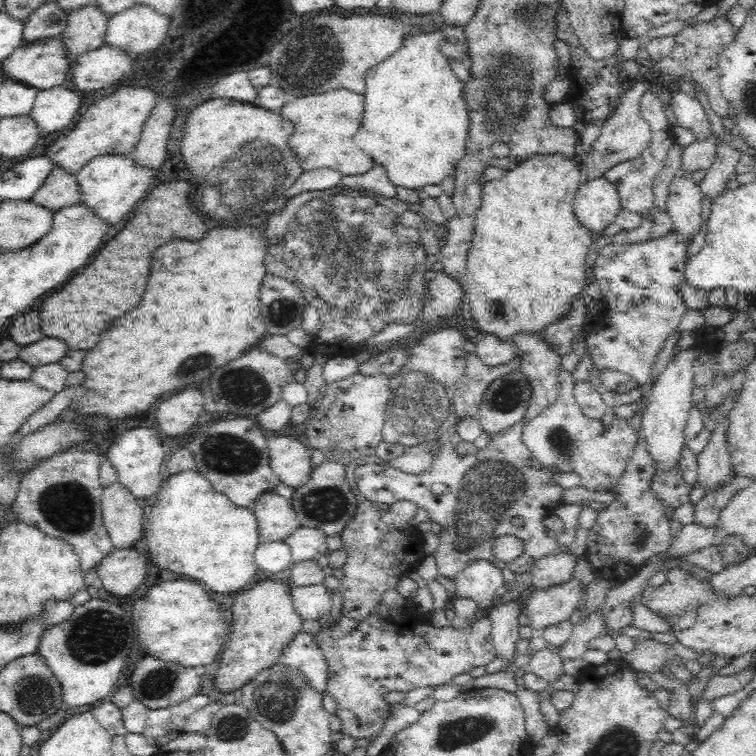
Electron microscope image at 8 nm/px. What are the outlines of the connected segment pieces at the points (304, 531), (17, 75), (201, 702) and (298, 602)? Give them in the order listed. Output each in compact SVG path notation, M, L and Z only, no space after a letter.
M299 526L286 538L291 548L292 563L318 559L328 552L328 535L320 527Z
M61 35L23 42L6 60L1 61L5 79L18 80L23 84L34 86L38 90L48 90L52 86L60 86L66 80L70 68L70 57L66 54L66 45Z
M206 694L190 696L188 700L176 706L149 711L143 735L154 746L160 746L180 736L186 728L188 717L211 703Z
M324 583L312 584L309 586L296 586L292 590L293 604L301 618L305 621L320 621L323 617L330 617L331 607L333 602L331 600L331 593Z

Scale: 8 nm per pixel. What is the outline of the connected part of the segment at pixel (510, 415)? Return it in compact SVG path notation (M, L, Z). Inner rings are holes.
M520 368L495 378L484 392L476 417L491 436L518 424L526 414L532 385Z

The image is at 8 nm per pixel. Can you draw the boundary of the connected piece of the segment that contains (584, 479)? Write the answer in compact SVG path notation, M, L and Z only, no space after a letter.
M566 370L558 371L558 400L542 414L530 419L522 430L522 441L540 461L549 467L558 467L561 472L572 470L580 474L580 486L593 490L596 486L610 490L623 473L627 458L634 450L637 441L635 430L627 423L625 417L617 417L603 437L600 422L588 420L573 395L573 376Z

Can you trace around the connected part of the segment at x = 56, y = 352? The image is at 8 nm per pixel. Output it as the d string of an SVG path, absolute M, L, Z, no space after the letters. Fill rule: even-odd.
M44 336L39 341L24 346L18 358L34 368L59 362L70 349L64 340Z

